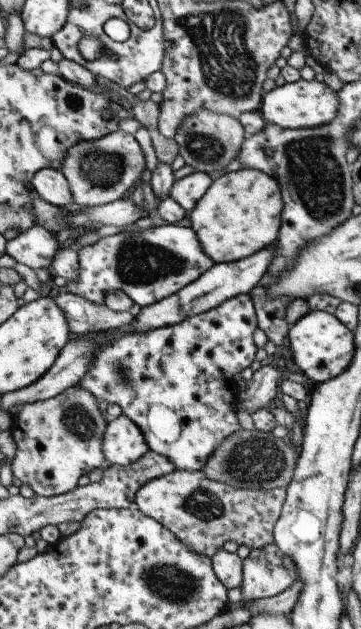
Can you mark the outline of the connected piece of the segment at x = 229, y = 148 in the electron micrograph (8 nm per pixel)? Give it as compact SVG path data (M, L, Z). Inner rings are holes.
M198 109L186 118L173 140L177 143L178 154L183 158L184 164L191 166L195 171L210 175L217 170L223 170L236 158L244 138L243 128L238 120L224 114Z

